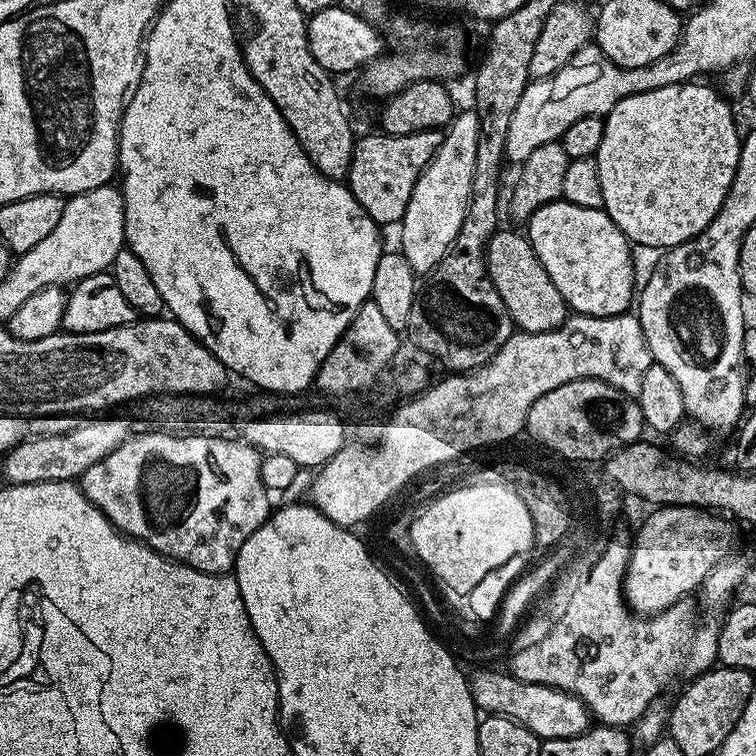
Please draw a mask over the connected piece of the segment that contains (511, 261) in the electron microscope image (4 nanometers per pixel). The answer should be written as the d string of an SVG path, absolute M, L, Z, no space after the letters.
M499 229L487 246L487 272L499 297L506 305L513 325L521 332L546 333L560 328L568 317L568 307L558 288L550 281L545 267L538 262L525 235Z

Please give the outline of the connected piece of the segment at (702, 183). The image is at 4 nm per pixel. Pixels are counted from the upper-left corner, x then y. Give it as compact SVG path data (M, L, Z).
M689 82L675 84L674 86L662 86L662 90L646 90L646 94L634 94L630 98L622 98L614 110L610 110L604 117L604 129L602 130L602 146L598 146L594 157L598 166L598 182L602 182L603 210L610 219L622 230L622 234L633 245L641 244L644 248L660 248L667 250L676 248L682 242L702 234L710 222L714 222L714 214L722 206L726 194L730 190L730 182L734 182L734 170L738 170L738 154L742 143L742 132L736 129L736 116L732 108L712 88L707 88L704 82Z

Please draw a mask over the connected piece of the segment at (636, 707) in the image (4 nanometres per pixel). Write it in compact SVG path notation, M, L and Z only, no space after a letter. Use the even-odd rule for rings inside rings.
M627 543L612 544L589 568L576 568L577 566L572 566L562 571L551 587L547 589L546 595L542 600L544 605L541 606L540 604L539 607L520 624L510 644L512 645L512 657L509 658L508 664L506 664L507 671L511 672L513 676L518 677L522 682L534 682L542 686L550 686L551 688L557 688L563 692L569 692L572 696L576 696L586 705L589 713L591 713L595 719L596 716L600 719L597 721L599 721L601 725L609 728L624 728L625 726L635 725L636 720L640 718L642 714L646 714L648 707L650 707L655 700L659 700L665 695L663 693L664 688L670 687L679 676L684 676L683 678L700 676L704 672L709 672L717 663L716 655L718 654L718 634L720 633L720 629L715 623L713 625L696 624L696 608L691 604L693 602L691 599L682 599L674 606L662 610L657 616L643 617L628 607L624 599L624 572L628 568L629 551L630 548Z

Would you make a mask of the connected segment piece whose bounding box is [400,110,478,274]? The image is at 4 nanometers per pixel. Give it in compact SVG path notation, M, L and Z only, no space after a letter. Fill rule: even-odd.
M474 110L457 111L448 125L442 138L442 146L434 154L432 161L422 170L418 182L414 186L414 194L410 194L410 206L406 206L406 214L400 220L403 227L402 252L406 262L417 274L433 272L437 264L446 258L454 238L458 238L458 230L462 230L462 218L466 218L466 206L470 202L472 183L474 182L474 157L478 155L478 114Z

